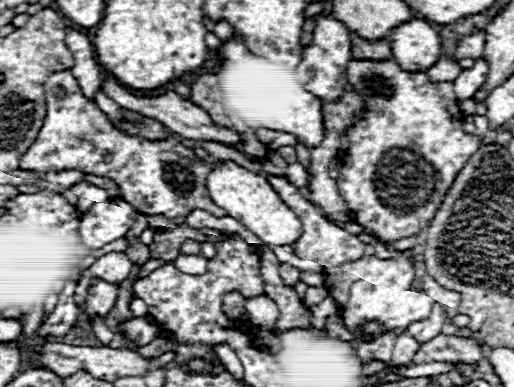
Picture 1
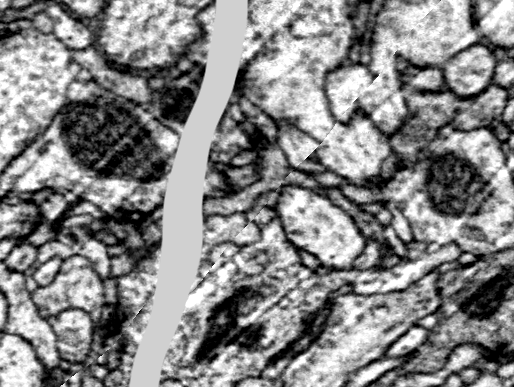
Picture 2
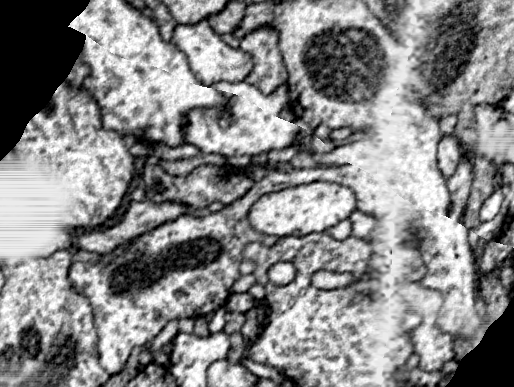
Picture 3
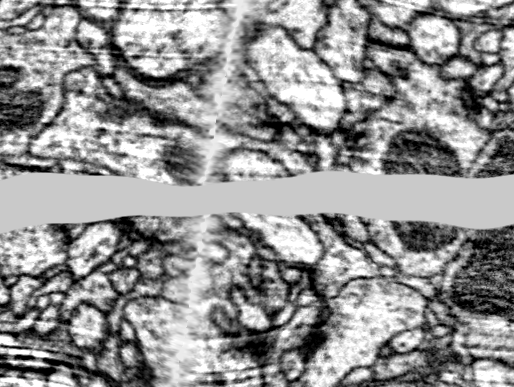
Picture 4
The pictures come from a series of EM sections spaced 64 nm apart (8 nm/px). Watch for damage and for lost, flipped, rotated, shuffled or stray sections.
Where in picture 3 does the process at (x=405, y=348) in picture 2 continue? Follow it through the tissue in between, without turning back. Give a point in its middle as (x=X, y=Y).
(x=449, y=156)

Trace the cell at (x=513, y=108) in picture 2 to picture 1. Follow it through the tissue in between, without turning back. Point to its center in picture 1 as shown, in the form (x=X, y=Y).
(x=508, y=41)

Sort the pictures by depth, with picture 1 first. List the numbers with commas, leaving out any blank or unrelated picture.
1, 4, 3, 2

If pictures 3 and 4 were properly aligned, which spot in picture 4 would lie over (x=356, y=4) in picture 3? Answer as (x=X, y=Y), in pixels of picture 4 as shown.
(x=477, y=145)

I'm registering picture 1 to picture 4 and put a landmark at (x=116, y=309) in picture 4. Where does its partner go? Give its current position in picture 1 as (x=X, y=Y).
(x=132, y=288)

